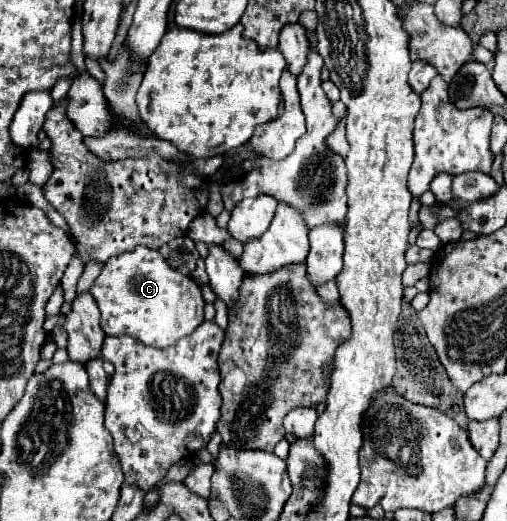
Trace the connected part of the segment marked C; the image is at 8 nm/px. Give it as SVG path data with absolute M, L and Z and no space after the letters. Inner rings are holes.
M142 245L104 263L90 293L102 313L100 325L106 335L130 335L158 349L174 345L204 321L200 287L190 277L172 269L156 249L146 249Z

